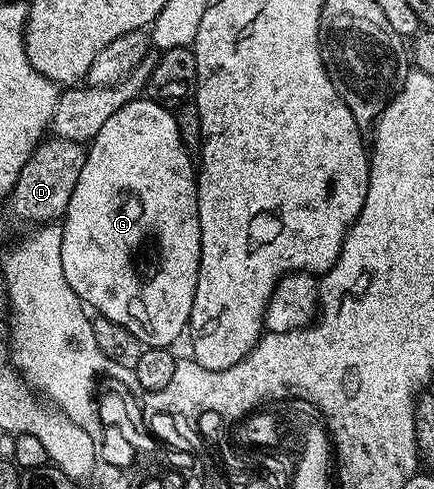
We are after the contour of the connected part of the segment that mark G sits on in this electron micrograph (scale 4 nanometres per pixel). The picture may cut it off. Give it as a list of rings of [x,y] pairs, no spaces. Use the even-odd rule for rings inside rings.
[[[148,96],[133,98],[120,112],[115,112],[96,136],[90,139],[84,160],[84,172],[80,172],[80,180],[76,180],[76,188],[72,188],[72,200],[68,200],[68,208],[61,219],[62,247],[60,260],[64,264],[64,280],[72,284],[72,292],[76,292],[83,304],[95,315],[110,318],[120,328],[124,328],[136,341],[146,348],[170,348],[178,337],[187,333],[192,312],[192,300],[196,296],[196,280],[200,268],[200,216],[198,215],[198,180],[196,162],[191,151],[180,140],[180,128],[176,128],[173,113],[163,103],[154,102]]]

